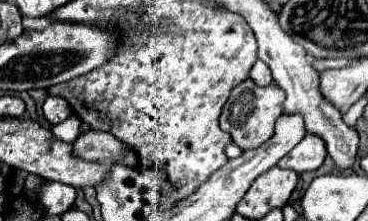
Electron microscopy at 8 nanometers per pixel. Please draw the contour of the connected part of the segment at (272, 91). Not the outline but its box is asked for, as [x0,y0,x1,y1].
[220,78,284,151]

